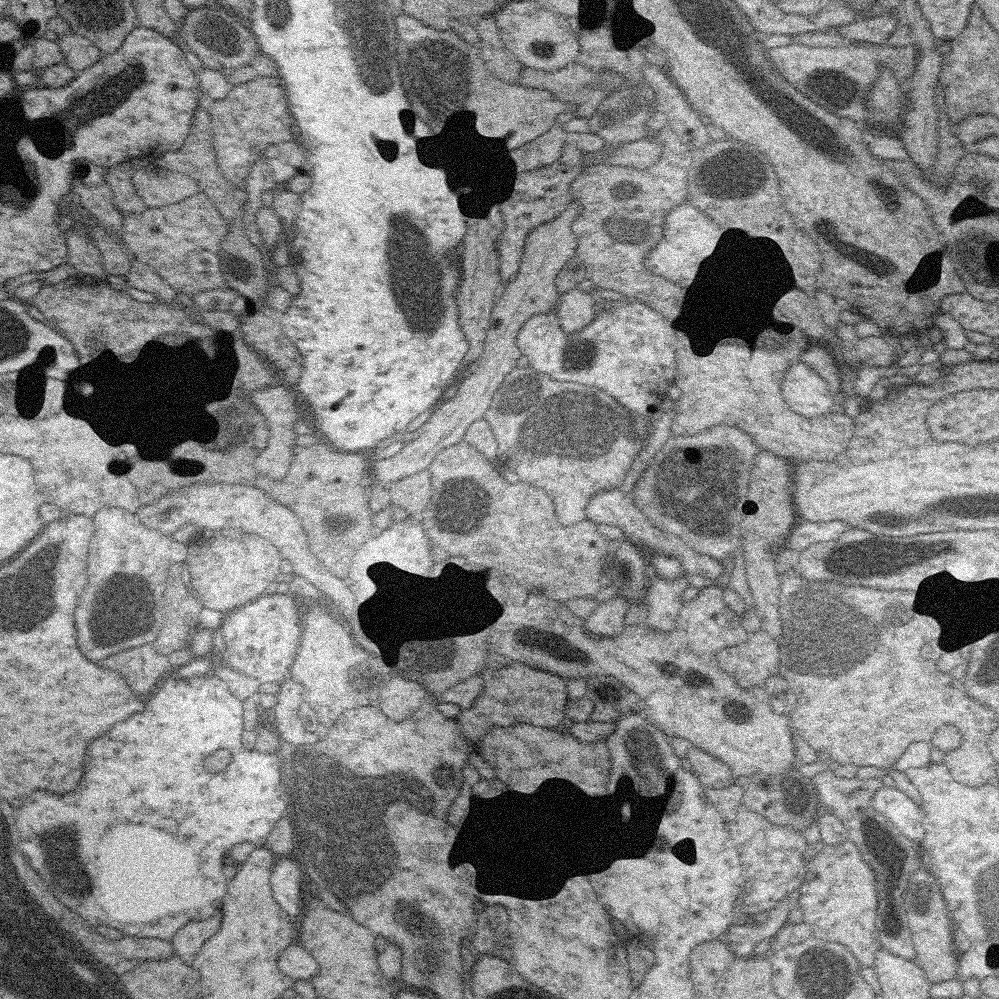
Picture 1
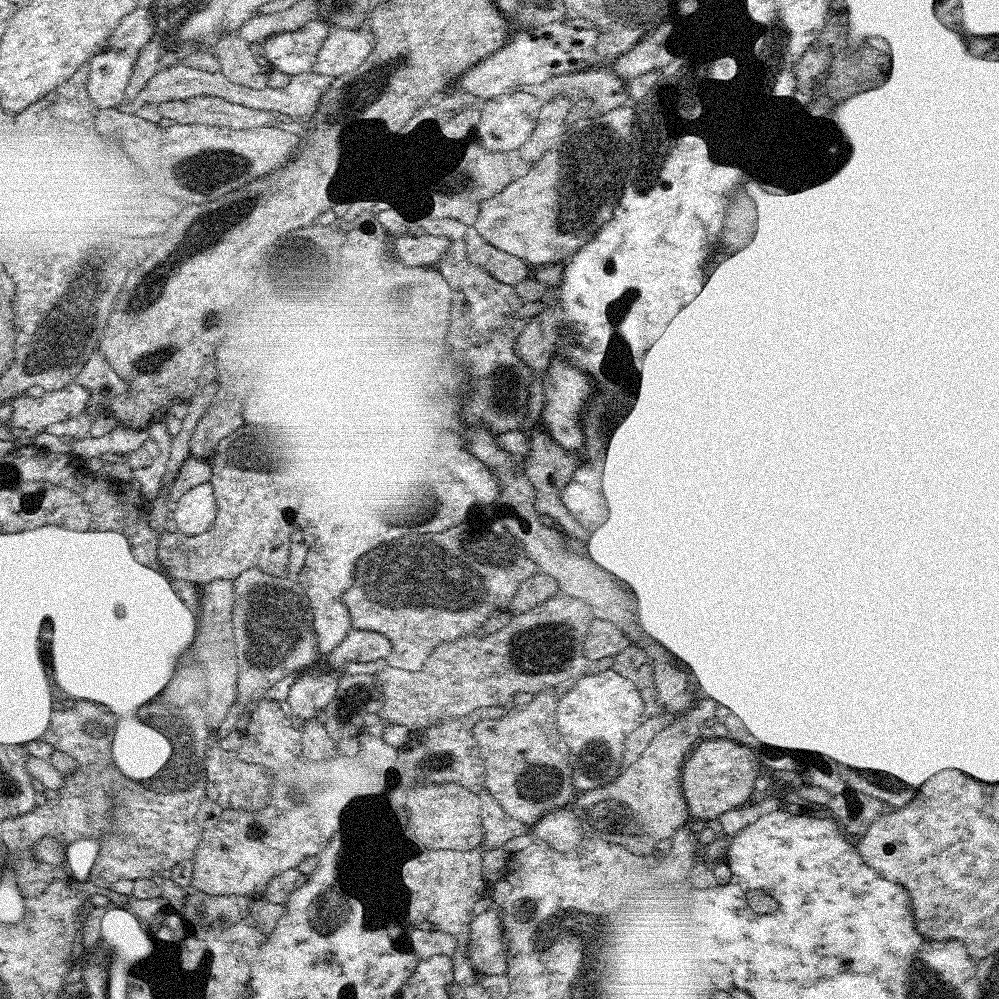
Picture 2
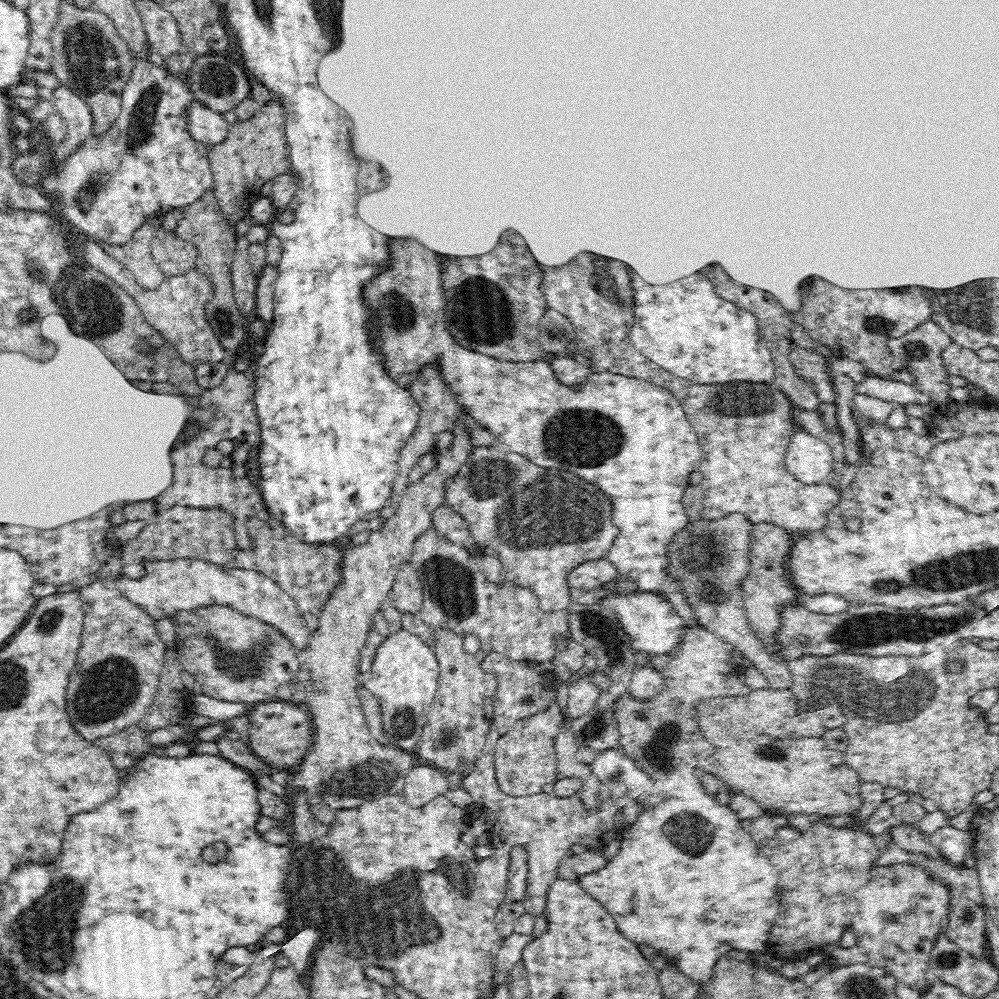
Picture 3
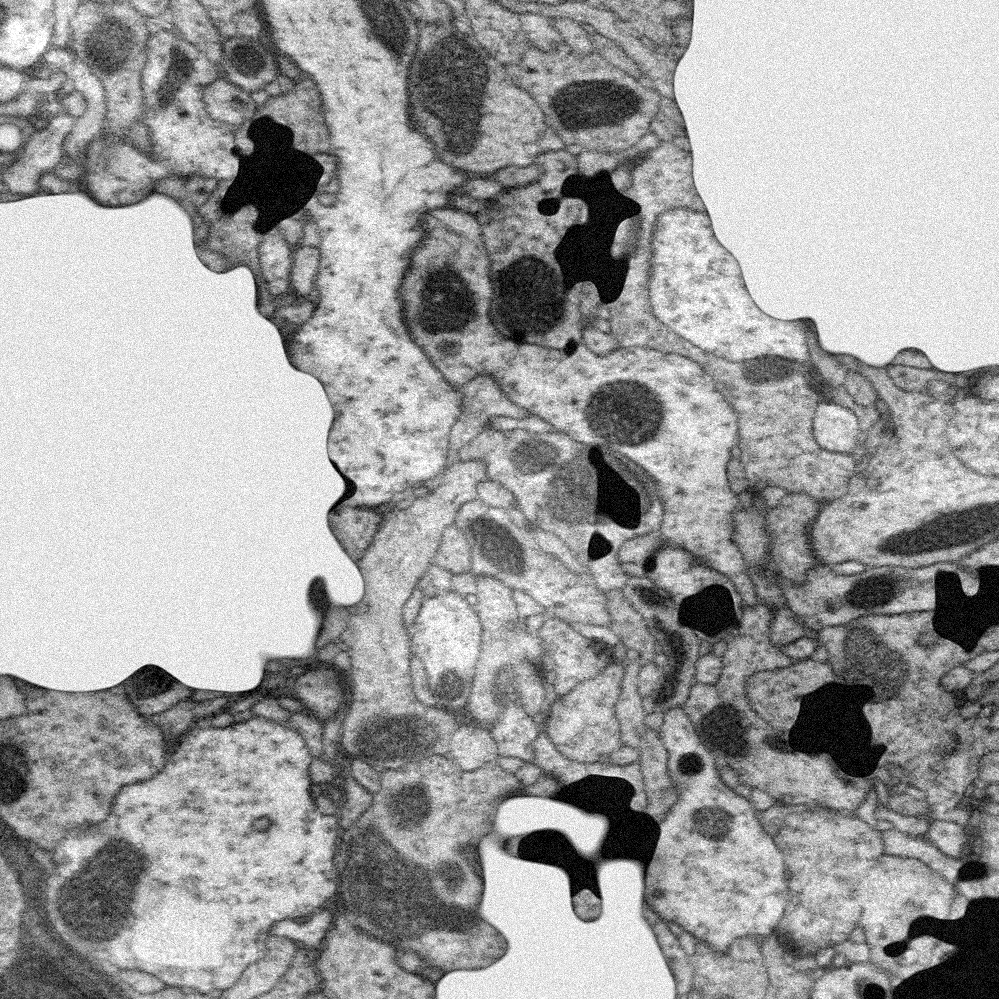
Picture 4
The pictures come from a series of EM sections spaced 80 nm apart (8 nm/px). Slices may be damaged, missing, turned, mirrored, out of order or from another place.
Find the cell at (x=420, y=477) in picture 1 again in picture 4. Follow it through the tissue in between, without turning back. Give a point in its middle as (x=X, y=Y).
(x=452, y=555)

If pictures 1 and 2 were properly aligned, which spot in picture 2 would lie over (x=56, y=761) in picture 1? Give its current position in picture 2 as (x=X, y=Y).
(x=949, y=908)

